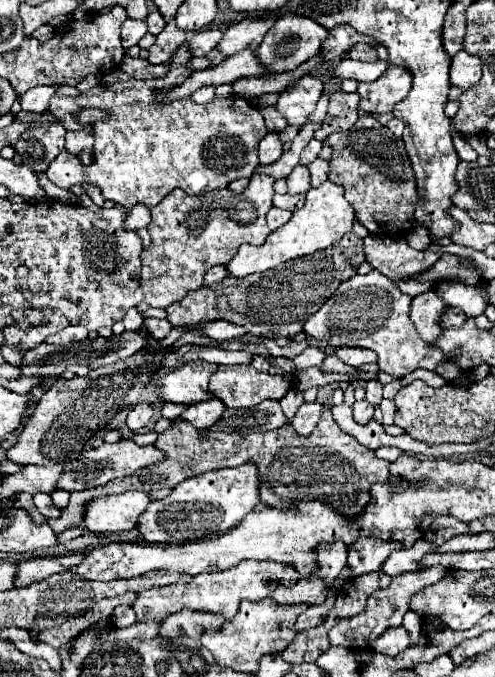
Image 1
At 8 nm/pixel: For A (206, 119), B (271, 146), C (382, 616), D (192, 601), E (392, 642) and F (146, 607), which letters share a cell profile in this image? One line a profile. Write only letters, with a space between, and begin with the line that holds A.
A
B
C
D F
E

